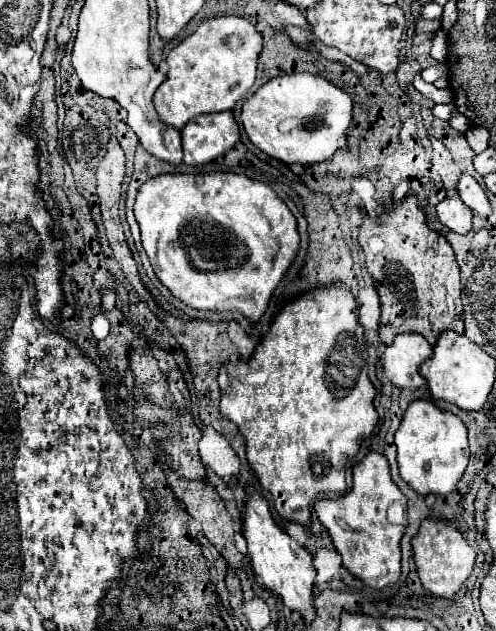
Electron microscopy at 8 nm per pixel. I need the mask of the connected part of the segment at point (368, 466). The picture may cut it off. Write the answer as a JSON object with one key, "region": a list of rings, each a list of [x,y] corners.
{"region":[[[368,453],[358,465],[352,467],[352,473],[354,473],[354,483],[352,483],[350,493],[344,495],[342,499],[336,499],[336,501],[316,501],[314,513],[318,515],[320,523],[330,533],[334,549],[342,555],[342,565],[354,577],[364,581],[364,585],[372,587],[374,591],[380,591],[388,585],[394,585],[400,577],[400,557],[402,557],[400,539],[402,539],[404,529],[406,529],[404,525],[407,524],[407,499],[400,493],[396,483],[390,479],[388,461],[380,453]]]}

